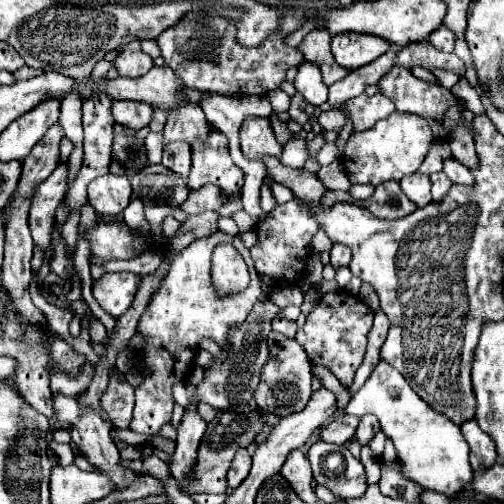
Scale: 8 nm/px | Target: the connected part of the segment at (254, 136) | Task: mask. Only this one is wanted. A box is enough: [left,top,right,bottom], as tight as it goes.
[241,118,283,160]

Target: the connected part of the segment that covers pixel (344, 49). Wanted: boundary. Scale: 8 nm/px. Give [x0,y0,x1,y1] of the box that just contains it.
[331,32,391,70]

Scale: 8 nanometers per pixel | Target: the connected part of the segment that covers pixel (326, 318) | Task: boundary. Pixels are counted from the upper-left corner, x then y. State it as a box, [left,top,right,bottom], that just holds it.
[295,290,373,386]

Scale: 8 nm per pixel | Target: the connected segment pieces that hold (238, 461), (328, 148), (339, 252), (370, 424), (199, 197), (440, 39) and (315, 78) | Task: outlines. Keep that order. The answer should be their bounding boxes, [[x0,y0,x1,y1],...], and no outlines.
[[227,448,251,488],[319,142,339,166],[331,244,351,268],[357,414,381,446],[181,184,227,214],[427,26,457,52],[295,64,327,106]]

